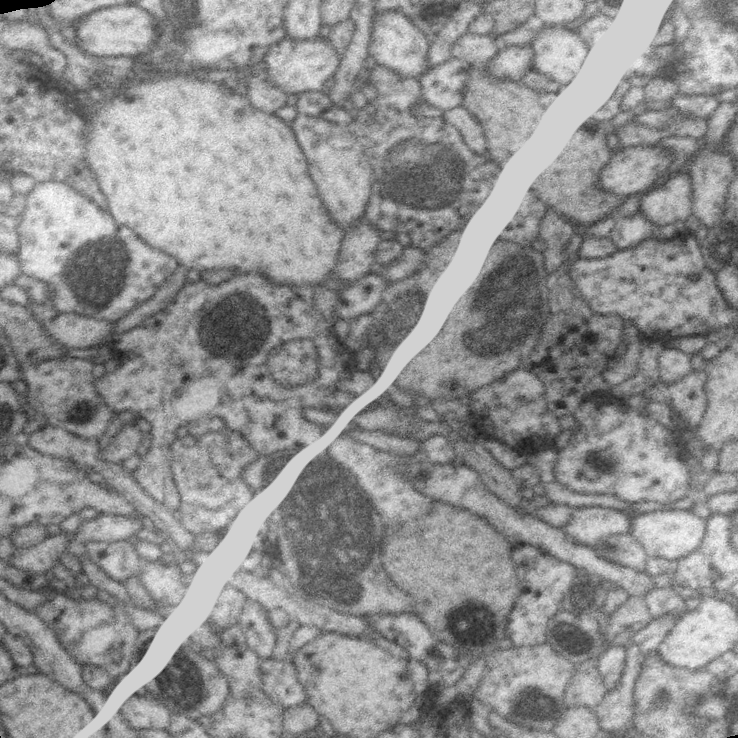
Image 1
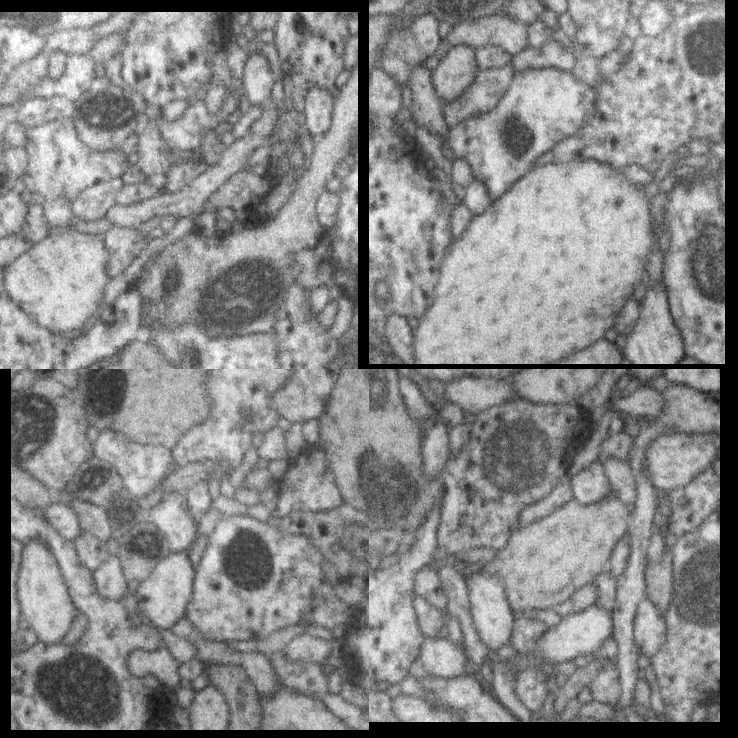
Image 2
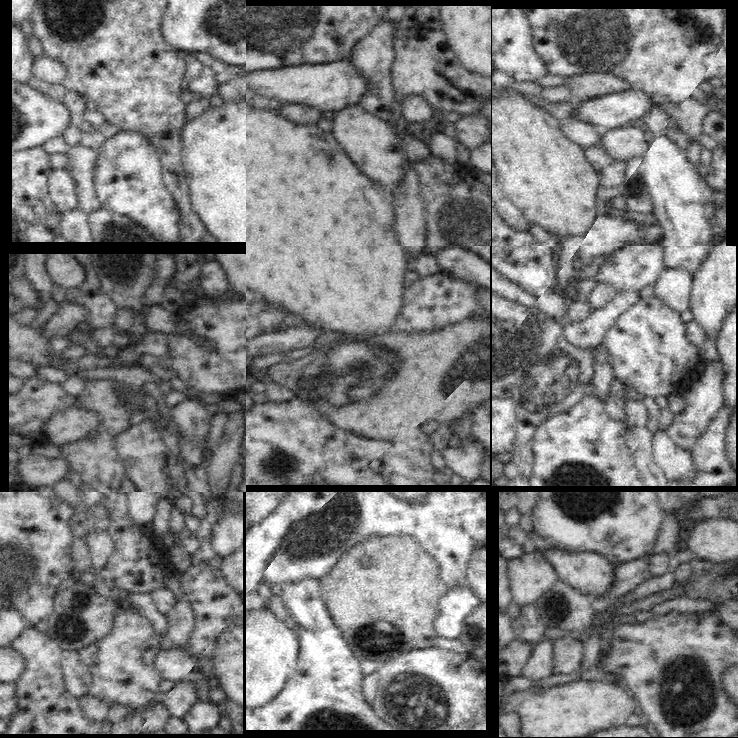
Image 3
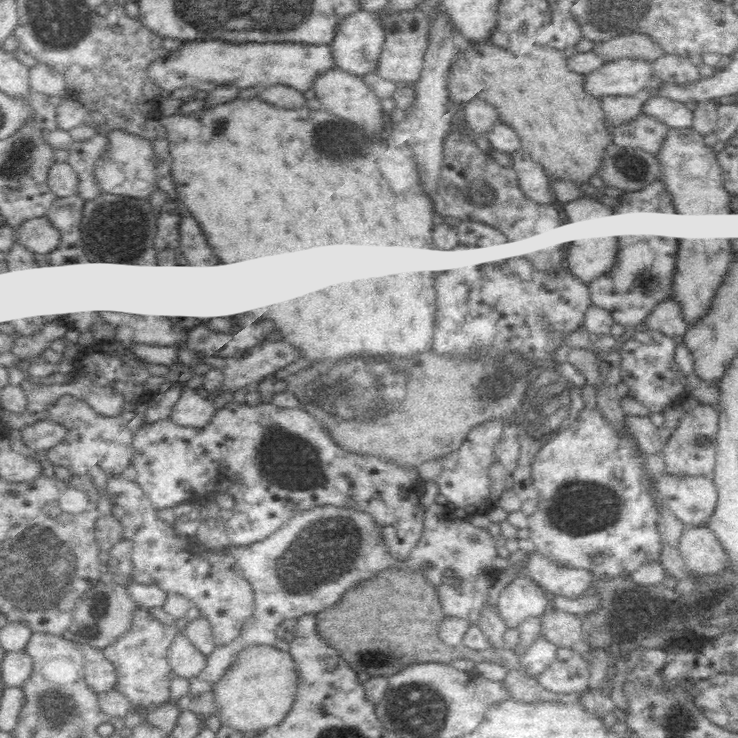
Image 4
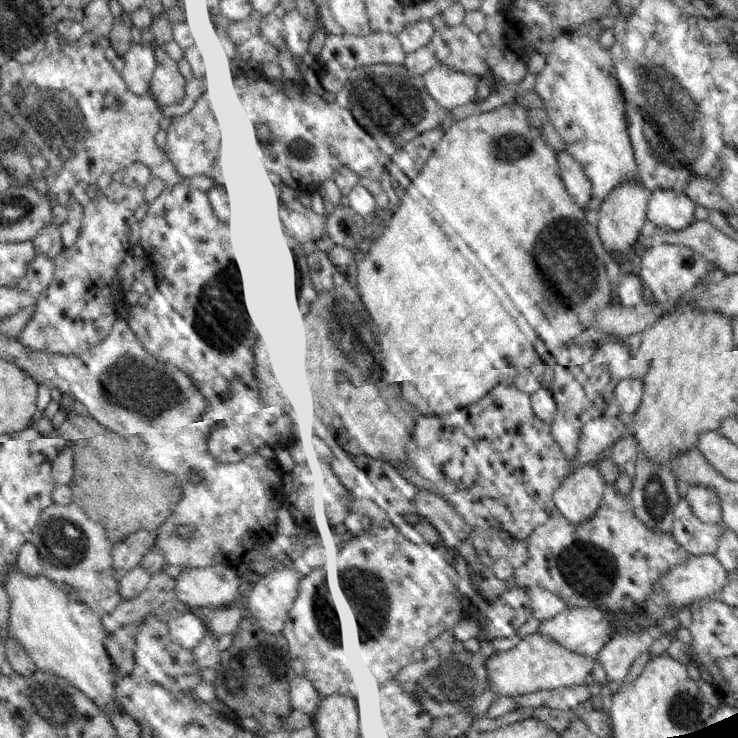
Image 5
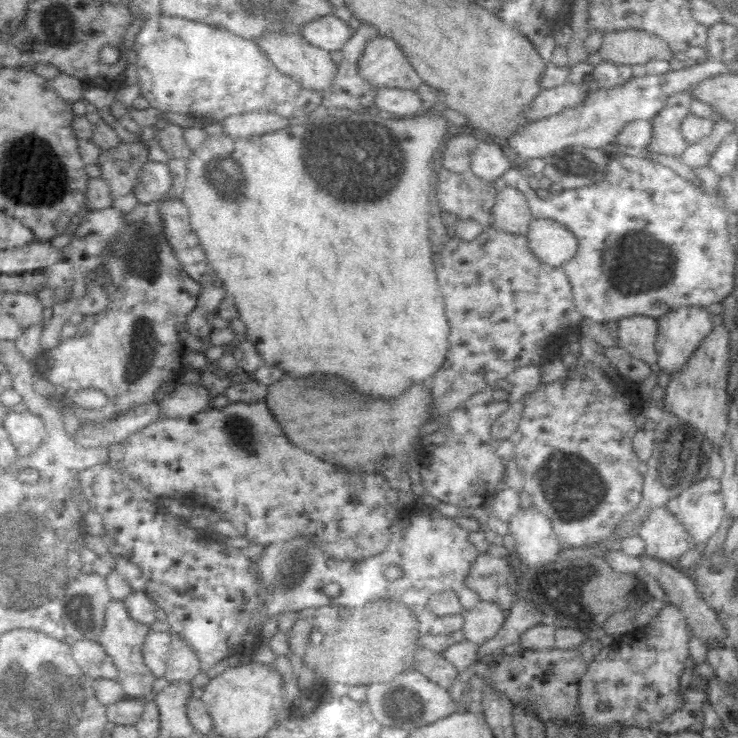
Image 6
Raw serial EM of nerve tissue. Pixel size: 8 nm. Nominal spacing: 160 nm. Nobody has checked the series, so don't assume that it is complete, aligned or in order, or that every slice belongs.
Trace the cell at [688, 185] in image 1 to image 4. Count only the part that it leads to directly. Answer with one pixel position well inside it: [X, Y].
[668, 318]

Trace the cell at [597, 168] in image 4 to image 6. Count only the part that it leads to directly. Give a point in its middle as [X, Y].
[475, 64]

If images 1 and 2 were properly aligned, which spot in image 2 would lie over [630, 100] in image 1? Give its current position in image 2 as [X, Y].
[565, 657]

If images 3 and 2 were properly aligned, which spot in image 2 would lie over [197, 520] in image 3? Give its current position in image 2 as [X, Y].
[205, 227]

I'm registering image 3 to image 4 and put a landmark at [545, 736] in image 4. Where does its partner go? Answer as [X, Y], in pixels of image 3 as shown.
[551, 724]

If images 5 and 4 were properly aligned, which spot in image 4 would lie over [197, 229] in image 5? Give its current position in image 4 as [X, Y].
[187, 445]

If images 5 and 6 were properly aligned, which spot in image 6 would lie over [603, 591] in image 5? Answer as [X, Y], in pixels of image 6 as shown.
[661, 267]

